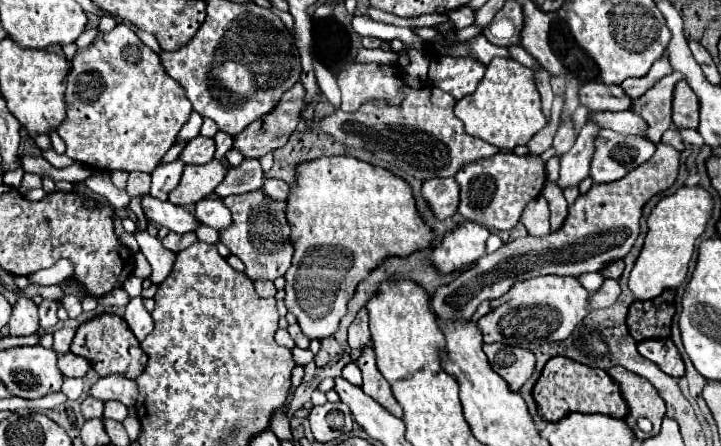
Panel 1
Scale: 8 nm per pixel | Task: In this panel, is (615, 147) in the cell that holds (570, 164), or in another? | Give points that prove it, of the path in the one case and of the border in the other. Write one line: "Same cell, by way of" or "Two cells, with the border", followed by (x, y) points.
Two cells, with the border (589, 176), (591, 159), (594, 155), (594, 138), (602, 132)

